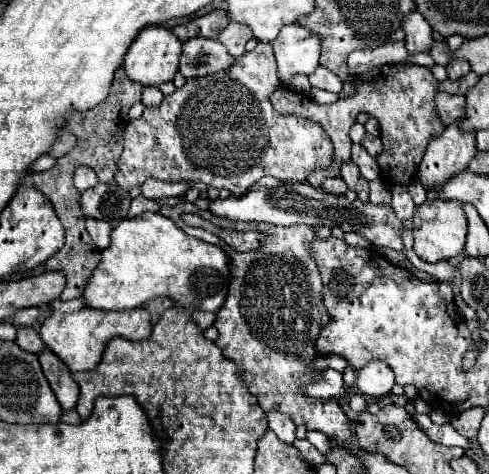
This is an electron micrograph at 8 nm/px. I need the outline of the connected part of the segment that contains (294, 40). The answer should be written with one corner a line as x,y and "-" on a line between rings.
298,23
284,25
272,47
278,61
278,75
284,85
290,83
292,75
310,75
318,67
320,37

